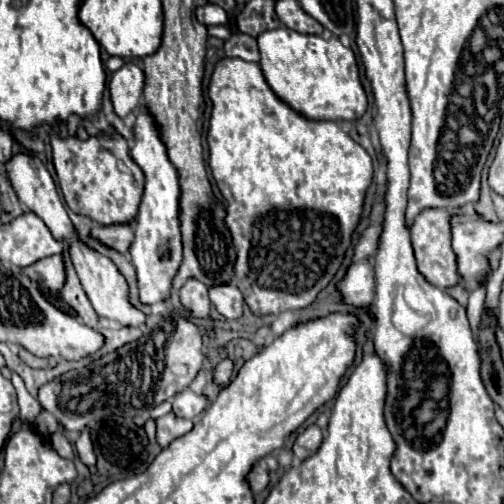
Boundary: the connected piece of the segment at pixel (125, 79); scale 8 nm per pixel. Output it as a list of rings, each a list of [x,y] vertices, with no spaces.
[[[126,62],[120,70],[112,74],[108,88],[110,88],[114,110],[120,118],[136,110],[138,102],[142,100],[144,82],[146,82],[144,70],[132,62]]]

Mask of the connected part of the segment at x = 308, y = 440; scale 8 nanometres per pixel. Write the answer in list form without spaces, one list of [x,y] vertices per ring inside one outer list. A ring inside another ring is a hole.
[[[316,424],[308,426],[308,428],[306,428],[302,434],[298,434],[296,440],[294,440],[294,446],[292,446],[294,456],[300,458],[300,460],[312,456],[312,452],[316,452],[316,448],[320,448],[320,440],[322,440],[322,438],[324,438],[324,434],[322,434],[322,430],[320,430]]]

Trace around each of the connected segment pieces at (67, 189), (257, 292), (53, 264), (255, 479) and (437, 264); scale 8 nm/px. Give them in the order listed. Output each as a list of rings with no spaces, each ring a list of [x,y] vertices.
[[[114,128],[100,136],[88,136],[86,140],[80,140],[78,136],[52,136],[50,142],[60,190],[66,204],[76,214],[88,216],[98,224],[130,222],[136,216],[144,190],[144,174],[130,158],[126,140]]]
[[[222,58],[212,72],[212,78],[208,84],[208,98],[212,102],[210,126],[208,126],[208,136],[206,136],[209,148],[208,167],[220,192],[228,200],[226,224],[232,232],[232,240],[234,240],[236,252],[238,252],[234,284],[240,288],[244,302],[248,304],[248,308],[254,314],[280,314],[286,310],[306,308],[314,302],[316,294],[322,288],[326,288],[328,282],[334,278],[336,270],[342,264],[344,252],[350,246],[350,236],[352,236],[352,232],[360,220],[360,214],[362,214],[366,188],[372,182],[372,158],[358,142],[354,142],[344,130],[340,130],[340,126],[334,120],[310,120],[306,116],[302,116],[300,112],[296,112],[294,108],[290,108],[284,100],[280,100],[274,94],[274,90],[268,86],[258,62],[244,62],[240,58]]]
[[[62,254],[38,260],[36,264],[22,268],[22,272],[30,280],[36,280],[42,286],[46,286],[48,290],[60,290],[62,284],[64,284],[64,278],[66,278],[64,264],[62,264]]]
[[[258,460],[254,466],[252,466],[252,470],[246,474],[246,482],[248,482],[248,486],[250,486],[250,490],[254,492],[254,494],[258,494],[258,492],[262,492],[266,486],[268,486],[268,466],[266,466],[266,462],[264,460]]]
[[[430,208],[424,210],[412,224],[410,228],[410,236],[412,236],[412,246],[414,246],[414,256],[416,256],[416,264],[418,264],[418,272],[434,286],[446,290],[452,286],[460,284],[460,274],[458,274],[458,262],[456,262],[456,254],[452,250],[452,232],[450,232],[450,218],[452,212],[444,210],[444,208]]]

